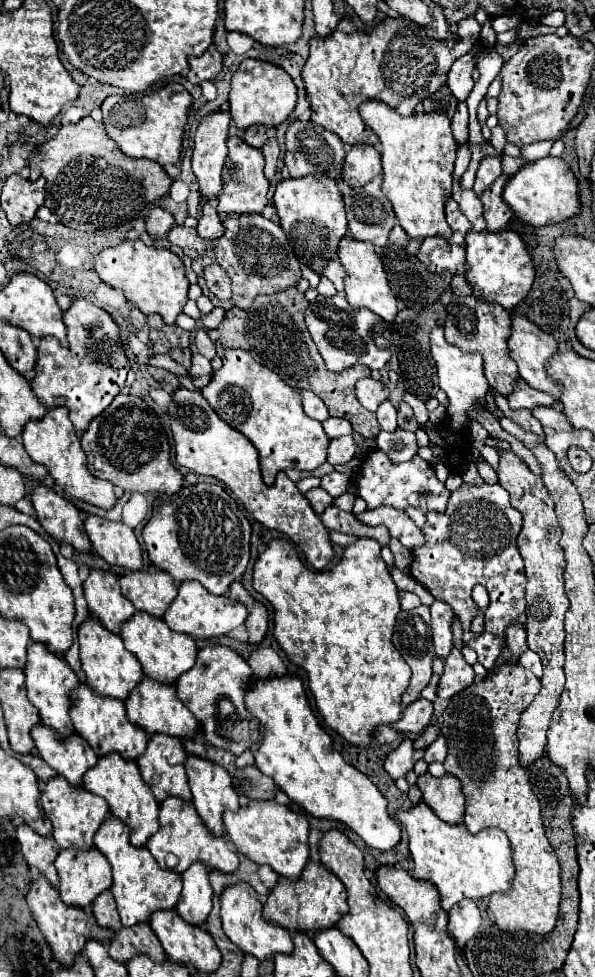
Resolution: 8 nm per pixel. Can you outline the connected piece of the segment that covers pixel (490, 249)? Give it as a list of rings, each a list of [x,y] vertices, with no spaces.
[[[503,229],[497,233],[491,231],[469,231],[467,233],[467,281],[473,287],[477,299],[487,303],[499,303],[507,311],[513,311],[529,293],[535,279],[535,263],[529,251],[525,249],[523,239],[511,231]]]

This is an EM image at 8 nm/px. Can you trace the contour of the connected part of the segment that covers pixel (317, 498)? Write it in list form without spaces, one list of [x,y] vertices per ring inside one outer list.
[[[321,487],[307,491],[305,497],[307,497],[307,501],[311,503],[311,507],[313,507],[313,511],[315,511],[317,515],[321,515],[321,513],[325,511],[325,507],[329,507],[329,505],[333,503],[333,499],[331,499],[331,497],[327,495],[327,491],[323,491]]]

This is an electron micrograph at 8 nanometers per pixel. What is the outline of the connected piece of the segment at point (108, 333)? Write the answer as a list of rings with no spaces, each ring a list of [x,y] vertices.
[[[75,299],[71,309],[63,313],[63,321],[67,325],[67,347],[61,347],[55,337],[41,339],[31,387],[45,407],[67,407],[75,431],[83,433],[95,415],[101,415],[123,389],[131,387],[135,373],[121,347],[119,327],[109,313],[95,307],[91,301]]]

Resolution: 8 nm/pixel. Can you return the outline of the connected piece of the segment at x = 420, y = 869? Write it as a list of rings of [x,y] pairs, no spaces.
[[[423,801],[407,811],[397,811],[397,819],[405,825],[409,835],[409,851],[413,857],[415,879],[429,881],[437,887],[441,897],[441,907],[449,911],[463,899],[481,899],[497,891],[509,891],[513,879],[513,861],[507,835],[497,827],[487,827],[479,833],[467,831],[461,825],[449,825],[441,821]]]

